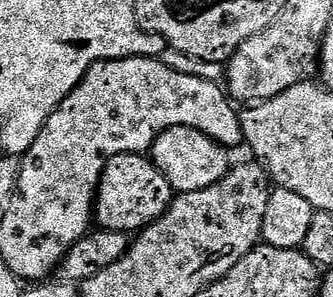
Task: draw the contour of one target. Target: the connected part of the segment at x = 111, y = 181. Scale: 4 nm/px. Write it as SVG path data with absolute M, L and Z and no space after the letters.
M143 154L115 155L107 163L105 171L97 193L101 208L103 204L103 228L135 234L167 213L173 189L150 157Z

